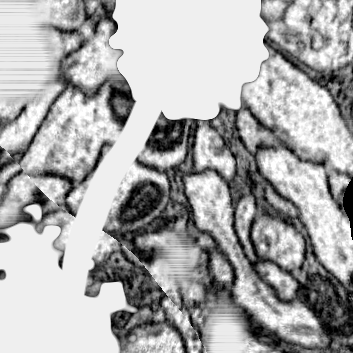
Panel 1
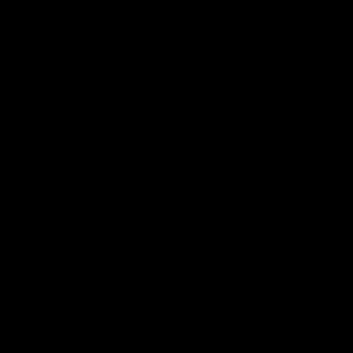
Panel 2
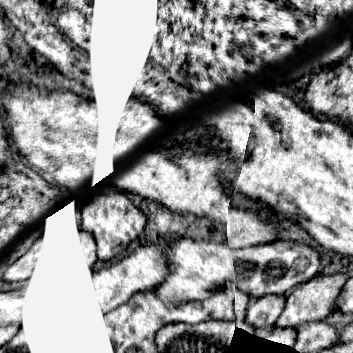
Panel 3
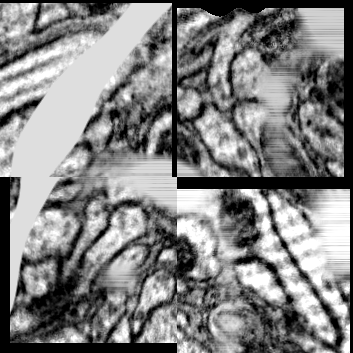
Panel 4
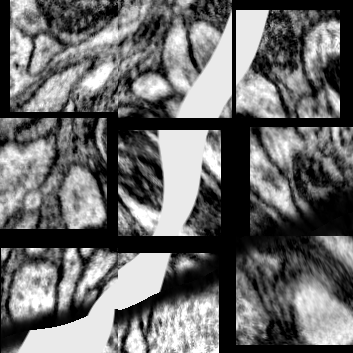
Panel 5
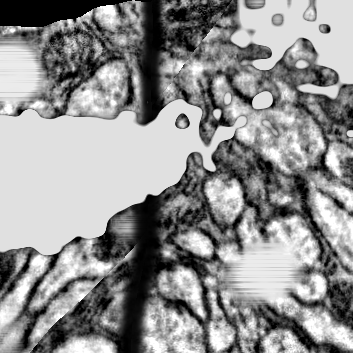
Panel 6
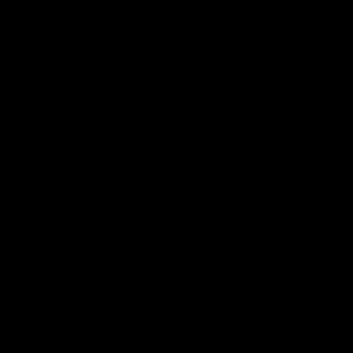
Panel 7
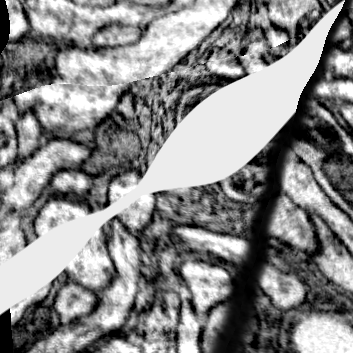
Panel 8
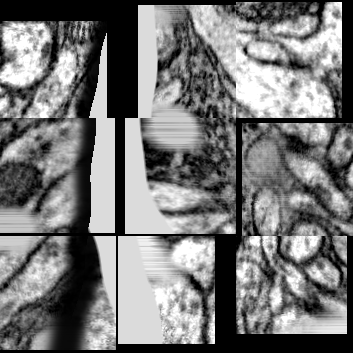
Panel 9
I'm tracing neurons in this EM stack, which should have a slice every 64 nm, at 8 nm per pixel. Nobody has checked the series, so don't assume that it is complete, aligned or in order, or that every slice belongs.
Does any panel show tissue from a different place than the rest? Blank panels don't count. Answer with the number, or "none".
3

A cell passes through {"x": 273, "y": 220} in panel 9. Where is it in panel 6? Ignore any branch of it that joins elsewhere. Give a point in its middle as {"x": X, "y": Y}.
{"x": 225, "y": 191}

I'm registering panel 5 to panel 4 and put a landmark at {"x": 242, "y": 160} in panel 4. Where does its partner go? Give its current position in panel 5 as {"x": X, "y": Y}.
{"x": 270, "y": 183}

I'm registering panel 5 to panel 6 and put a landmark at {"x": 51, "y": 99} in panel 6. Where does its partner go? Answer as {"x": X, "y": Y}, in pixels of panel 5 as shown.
{"x": 294, "y": 93}

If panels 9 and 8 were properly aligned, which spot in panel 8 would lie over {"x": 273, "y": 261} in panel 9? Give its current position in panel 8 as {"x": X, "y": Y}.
{"x": 130, "y": 292}

